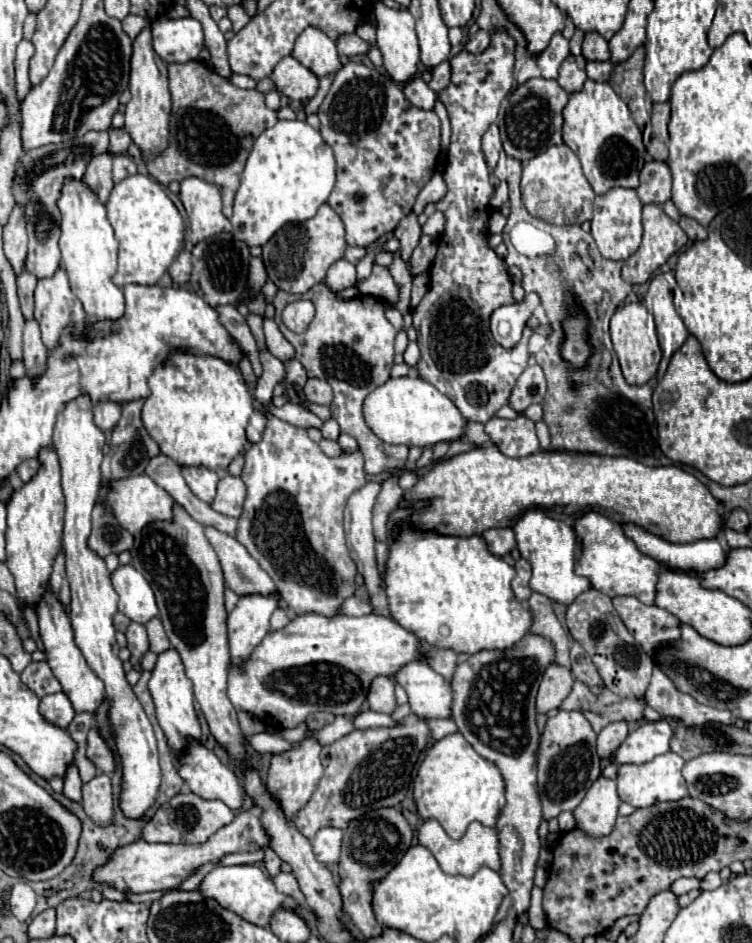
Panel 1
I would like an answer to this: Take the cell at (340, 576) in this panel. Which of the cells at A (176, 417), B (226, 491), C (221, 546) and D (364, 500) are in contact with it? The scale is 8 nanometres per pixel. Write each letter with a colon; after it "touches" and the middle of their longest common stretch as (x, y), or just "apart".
A: touches (252, 402)
B: touches (245, 495)
C: touches (260, 566)
D: touches (344, 529)

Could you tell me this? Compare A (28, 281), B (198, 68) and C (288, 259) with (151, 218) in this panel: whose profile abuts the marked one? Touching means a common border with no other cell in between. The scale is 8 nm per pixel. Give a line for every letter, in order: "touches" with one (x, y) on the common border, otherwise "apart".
A: apart
B: touches (155, 179)
C: apart

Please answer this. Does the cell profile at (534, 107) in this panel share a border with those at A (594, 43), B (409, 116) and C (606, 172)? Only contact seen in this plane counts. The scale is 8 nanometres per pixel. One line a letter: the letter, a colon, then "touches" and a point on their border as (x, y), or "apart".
A: apart
B: apart
C: touches (562, 118)

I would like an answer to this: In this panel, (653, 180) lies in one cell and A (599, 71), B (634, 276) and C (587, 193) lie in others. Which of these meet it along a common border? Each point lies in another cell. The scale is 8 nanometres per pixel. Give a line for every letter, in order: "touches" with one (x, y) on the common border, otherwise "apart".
A: apart
B: touches (652, 203)
C: apart

